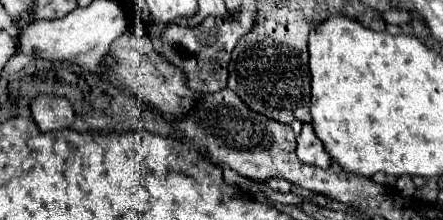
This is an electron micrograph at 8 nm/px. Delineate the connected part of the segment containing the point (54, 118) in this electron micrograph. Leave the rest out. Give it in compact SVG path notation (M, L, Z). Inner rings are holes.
M38 95L32 103L32 117L42 131L58 131L72 127L74 111L68 99L58 95Z

